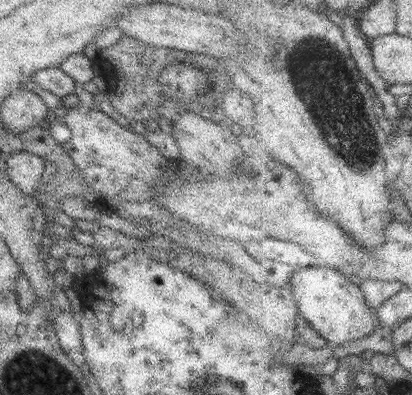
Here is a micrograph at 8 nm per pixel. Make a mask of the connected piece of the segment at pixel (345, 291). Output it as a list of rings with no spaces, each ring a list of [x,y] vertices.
[[[316,267],[308,273],[289,274],[288,284],[294,290],[302,317],[331,347],[347,346],[347,343],[370,337],[380,326],[380,316],[366,304],[366,296],[358,284],[354,284],[338,269]]]

